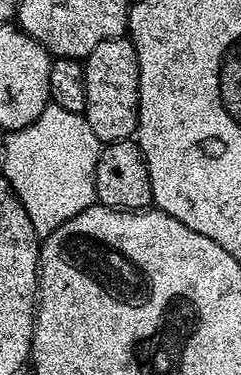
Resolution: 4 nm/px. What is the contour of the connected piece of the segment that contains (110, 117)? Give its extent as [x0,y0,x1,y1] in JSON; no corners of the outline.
[83,37,139,143]

